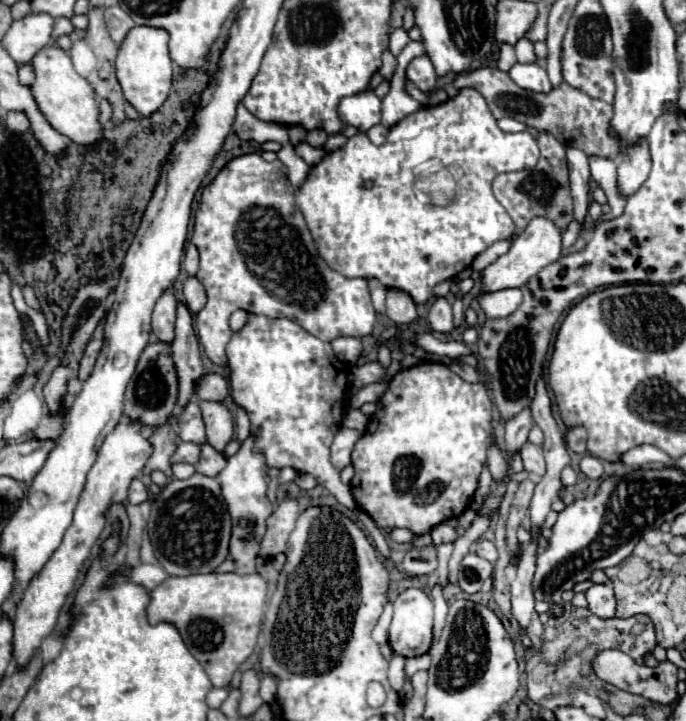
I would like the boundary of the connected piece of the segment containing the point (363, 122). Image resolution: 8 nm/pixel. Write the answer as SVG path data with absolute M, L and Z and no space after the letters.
M372 90L342 98L338 114L342 122L356 126L362 132L368 132L374 124L380 122L380 98Z

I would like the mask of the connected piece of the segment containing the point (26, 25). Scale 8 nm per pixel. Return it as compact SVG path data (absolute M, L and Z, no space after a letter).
M30 14L24 20L16 20L6 32L2 46L18 66L30 64L36 52L50 44L52 24L54 18L48 14Z

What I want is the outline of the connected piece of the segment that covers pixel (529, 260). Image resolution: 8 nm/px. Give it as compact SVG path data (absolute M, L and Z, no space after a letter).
M534 218L524 232L520 232L506 254L482 270L482 292L496 292L504 288L522 288L528 278L538 274L544 266L556 262L562 252L562 234L548 218Z

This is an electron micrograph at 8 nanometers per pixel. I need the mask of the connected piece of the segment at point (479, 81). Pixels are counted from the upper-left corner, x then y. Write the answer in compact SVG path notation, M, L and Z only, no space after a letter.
M482 66L468 74L458 74L454 80L456 88L476 88L486 104L490 106L490 112L496 120L500 118L514 118L530 128L536 128L538 132L552 134L558 142L564 146L576 146L586 156L600 156L600 158L616 158L620 156L620 148L616 148L616 138L610 134L610 120L612 120L612 106L590 98L582 90L576 90L562 82L560 86L552 88L548 94L536 94L530 90L522 90L512 82L508 72L502 72L492 66Z

